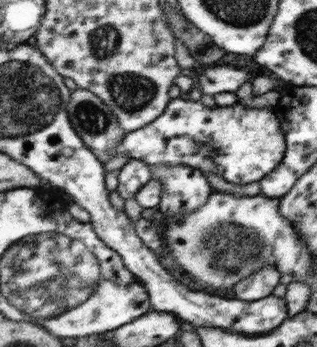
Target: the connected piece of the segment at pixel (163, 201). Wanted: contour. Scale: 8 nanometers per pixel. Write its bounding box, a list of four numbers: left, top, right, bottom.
[150,164,213,217]

